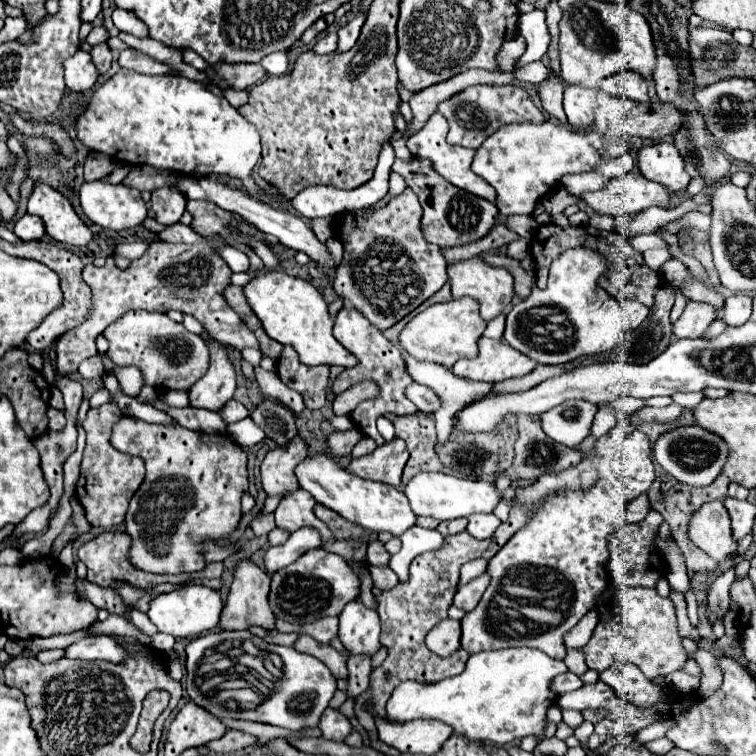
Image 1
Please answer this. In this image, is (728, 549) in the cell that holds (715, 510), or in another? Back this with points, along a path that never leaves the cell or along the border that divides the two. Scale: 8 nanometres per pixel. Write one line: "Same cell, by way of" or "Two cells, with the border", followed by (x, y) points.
Same cell, by way of (713, 532)

